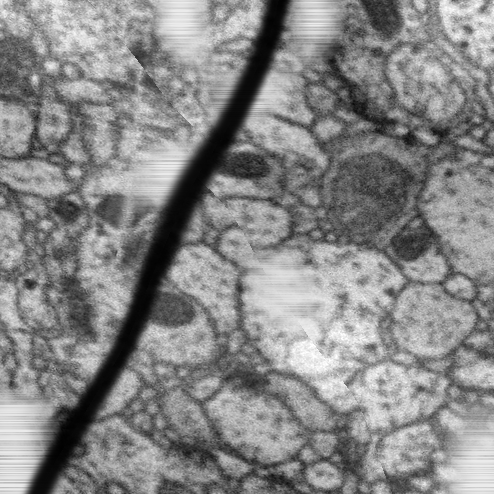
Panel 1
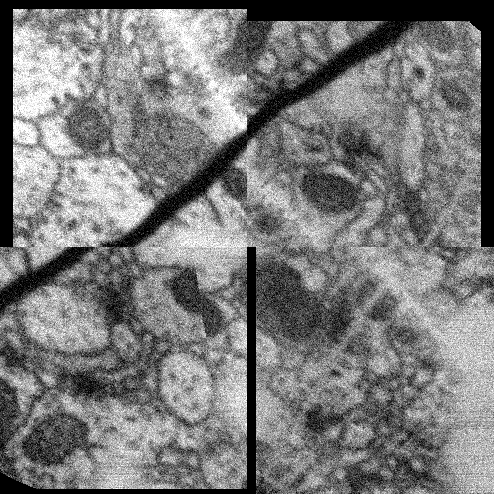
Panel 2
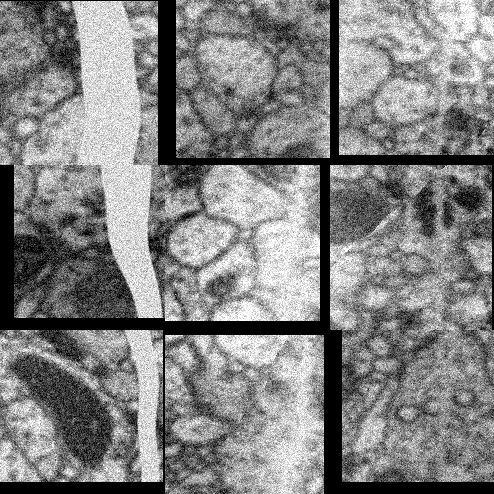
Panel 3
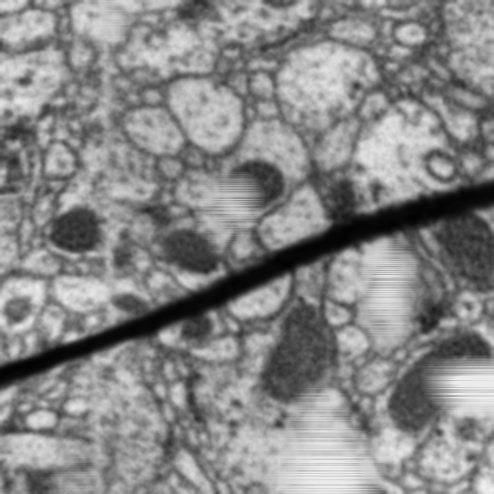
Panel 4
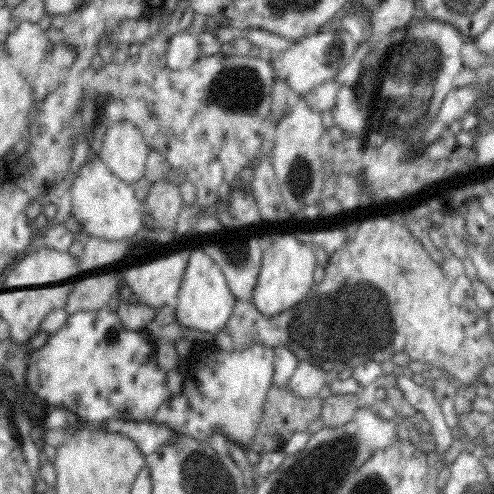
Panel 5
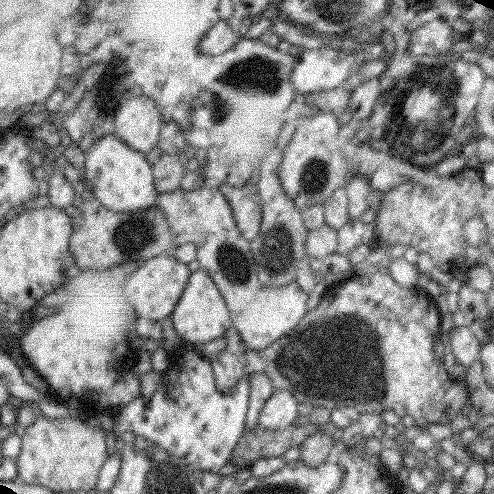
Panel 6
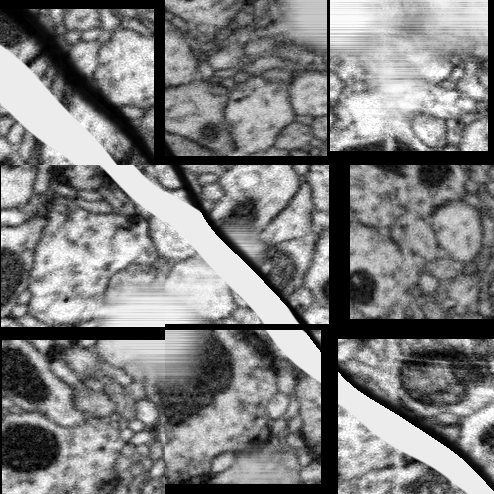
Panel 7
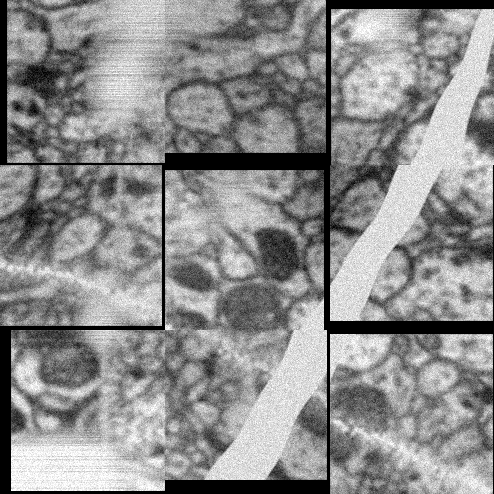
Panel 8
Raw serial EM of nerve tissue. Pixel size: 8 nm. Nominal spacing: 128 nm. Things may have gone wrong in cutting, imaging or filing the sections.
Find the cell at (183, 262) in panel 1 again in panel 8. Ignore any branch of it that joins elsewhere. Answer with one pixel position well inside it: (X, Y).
(364, 206)

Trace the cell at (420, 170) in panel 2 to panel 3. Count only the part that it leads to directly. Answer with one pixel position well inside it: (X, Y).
(372, 427)

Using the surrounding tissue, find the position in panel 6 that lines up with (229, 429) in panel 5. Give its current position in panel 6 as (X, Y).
(201, 438)

